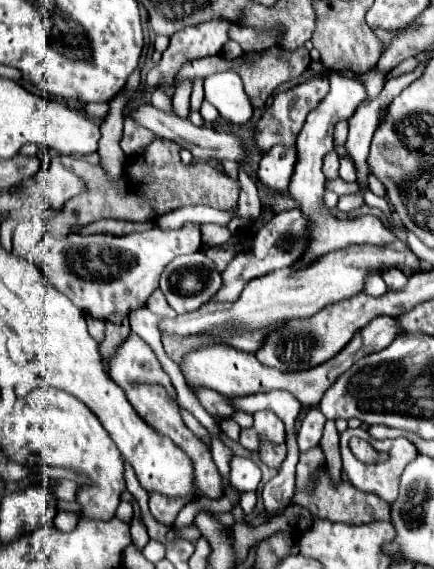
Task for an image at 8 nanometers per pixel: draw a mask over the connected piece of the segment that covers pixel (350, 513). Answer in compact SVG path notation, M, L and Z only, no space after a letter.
M326 470L320 472L318 486L312 494L294 494L292 502L306 506L314 516L318 516L322 520L330 520L330 522L368 524L368 522L374 522L374 520L390 520L390 506L384 500L376 498L374 494L364 494L362 490L356 490L356 486L352 486L352 484L340 482L340 486L332 486Z

